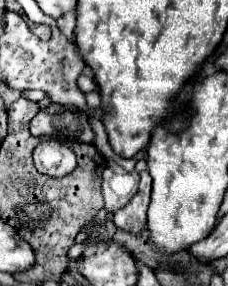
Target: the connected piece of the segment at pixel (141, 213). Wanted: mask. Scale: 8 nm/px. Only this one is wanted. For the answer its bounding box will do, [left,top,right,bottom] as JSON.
[113,172,151,236]

